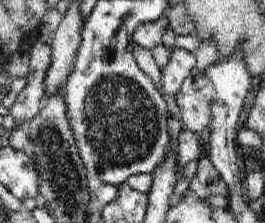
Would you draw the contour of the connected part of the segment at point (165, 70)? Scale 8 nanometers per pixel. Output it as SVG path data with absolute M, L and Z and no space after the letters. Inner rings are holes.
M187 49L171 50L169 59L161 65L162 78L159 90L165 95L176 96L185 79L197 67L197 64L195 53L191 53Z

